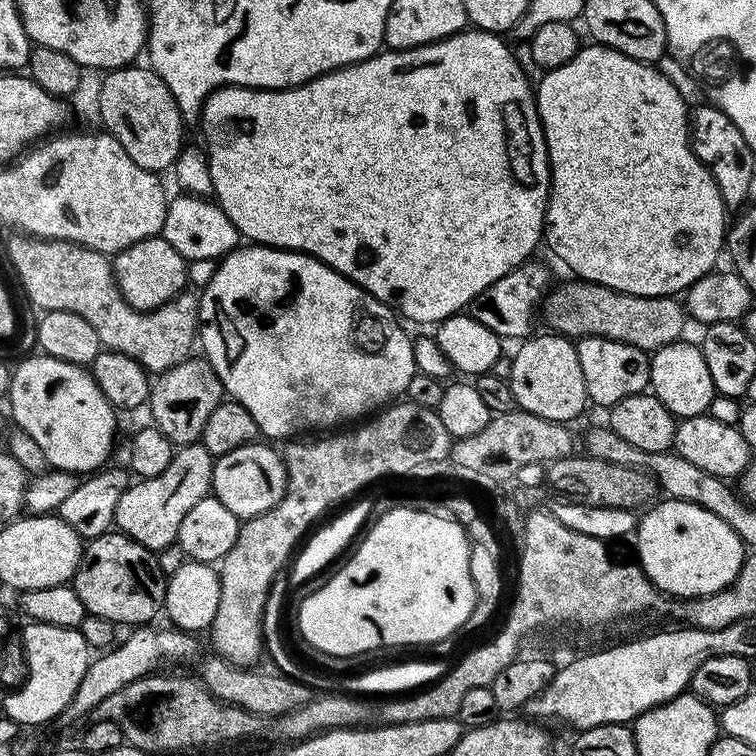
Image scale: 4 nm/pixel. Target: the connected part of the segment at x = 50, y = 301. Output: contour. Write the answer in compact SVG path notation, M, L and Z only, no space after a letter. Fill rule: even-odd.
M23 234L13 235L8 244L8 260L24 287L24 292L44 312L54 310L70 310L70 314L78 314L78 318L86 318L90 326L94 326L94 334L98 334L101 345L109 352L121 352L134 358L150 374L159 374L178 366L189 359L188 352L198 340L198 325L200 323L200 301L197 293L185 290L175 296L161 308L153 312L138 312L131 308L122 298L112 273L109 257L93 248L83 248L80 244L71 244L65 240L42 240L35 236Z

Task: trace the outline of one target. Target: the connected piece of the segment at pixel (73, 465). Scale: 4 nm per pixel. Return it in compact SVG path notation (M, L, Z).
M35 355L12 368L6 403L12 407L15 427L38 442L53 469L73 474L103 469L116 440L117 409L102 394L91 371L53 356Z

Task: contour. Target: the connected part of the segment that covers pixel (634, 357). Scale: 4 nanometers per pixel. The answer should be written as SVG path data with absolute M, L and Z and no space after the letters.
M601 336L579 337L575 345L578 363L582 365L582 378L586 382L588 398L593 405L597 404L603 410L611 410L624 398L630 398L649 387L652 361L649 353L638 350L638 346Z

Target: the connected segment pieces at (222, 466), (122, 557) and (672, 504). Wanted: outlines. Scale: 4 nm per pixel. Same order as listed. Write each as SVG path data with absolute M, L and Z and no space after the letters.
M260 443L238 446L238 450L230 450L230 454L215 457L212 466L211 495L216 496L218 502L222 502L222 506L242 522L278 506L288 485L283 455L277 449L275 452L271 443Z
M119 530L106 531L83 545L70 583L78 598L82 598L87 615L106 619L115 626L151 625L164 607L166 578L156 561L156 552Z
M667 498L661 501L661 504L653 503L647 509L649 512L639 517L634 533L640 569L647 574L652 585L665 597L691 598L714 594L733 584L746 555L746 545L738 538L738 534L734 534L734 530L730 530L730 526L726 526L718 514L710 514L710 510L702 510L702 506Z

